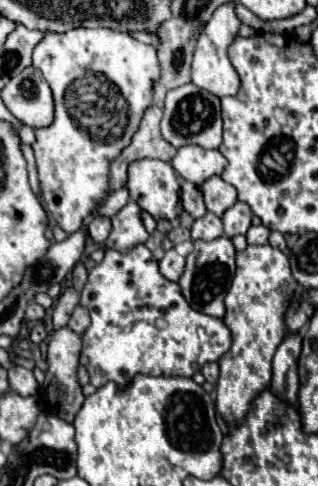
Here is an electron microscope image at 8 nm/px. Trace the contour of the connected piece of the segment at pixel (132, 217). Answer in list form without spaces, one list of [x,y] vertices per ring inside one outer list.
[[[129,201],[115,216],[111,218],[112,230],[105,242],[106,248],[128,252],[138,244],[144,244],[148,240],[148,232],[140,218],[140,207],[136,202]]]

